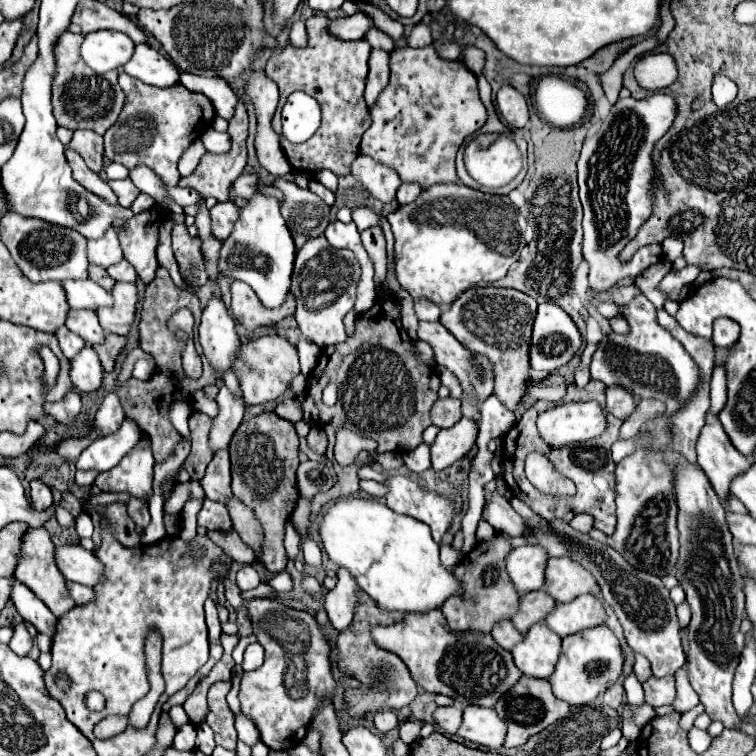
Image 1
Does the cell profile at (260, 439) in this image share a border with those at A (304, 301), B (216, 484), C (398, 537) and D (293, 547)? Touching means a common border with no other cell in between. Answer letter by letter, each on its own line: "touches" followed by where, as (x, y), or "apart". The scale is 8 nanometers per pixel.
A: apart
B: touches (230, 471)
C: apart
D: touches (283, 541)

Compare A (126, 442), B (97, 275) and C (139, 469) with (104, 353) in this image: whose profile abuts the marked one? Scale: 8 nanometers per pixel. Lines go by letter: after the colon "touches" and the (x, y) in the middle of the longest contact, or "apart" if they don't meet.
A: apart
B: apart
C: apart

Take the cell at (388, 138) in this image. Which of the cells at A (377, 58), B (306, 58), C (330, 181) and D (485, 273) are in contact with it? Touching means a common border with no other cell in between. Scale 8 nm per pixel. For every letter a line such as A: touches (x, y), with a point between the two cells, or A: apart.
A: touches (387, 83)
B: touches (365, 130)
C: apart
D: touches (441, 183)

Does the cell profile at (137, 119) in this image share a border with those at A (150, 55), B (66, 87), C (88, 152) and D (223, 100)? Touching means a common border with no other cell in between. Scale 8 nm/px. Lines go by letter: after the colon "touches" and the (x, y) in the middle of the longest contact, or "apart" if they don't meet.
A: touches (147, 83)
B: touches (123, 105)
C: touches (103, 149)
D: touches (200, 93)

